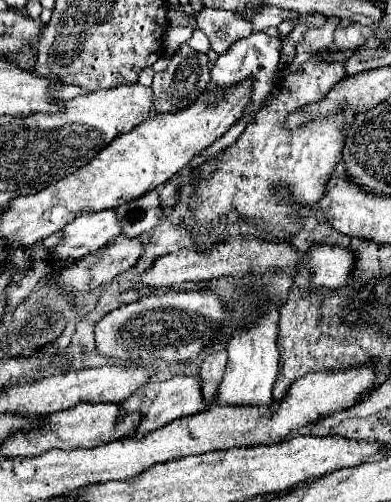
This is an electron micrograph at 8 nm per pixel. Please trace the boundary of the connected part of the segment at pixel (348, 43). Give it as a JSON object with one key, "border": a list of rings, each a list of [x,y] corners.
{"border":[[[350,24],[348,28],[334,32],[334,44],[340,50],[356,50],[356,48],[364,46],[372,36],[374,36],[374,28],[372,26]]]}

